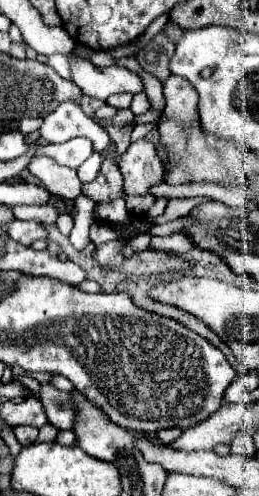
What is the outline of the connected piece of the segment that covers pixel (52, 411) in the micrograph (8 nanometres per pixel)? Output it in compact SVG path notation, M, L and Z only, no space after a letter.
M45 382L45 384L41 384L39 394L27 392L27 396L37 396L43 402L47 418L55 428L59 428L59 430L73 428L75 410L73 410L73 402L69 398L69 392L61 392L61 390L53 388L49 382Z

